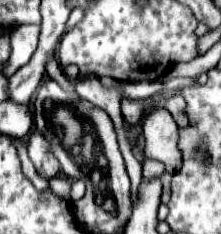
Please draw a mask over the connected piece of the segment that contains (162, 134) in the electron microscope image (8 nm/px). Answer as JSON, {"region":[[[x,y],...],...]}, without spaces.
{"region":[[[168,109],[152,111],[142,123],[145,138],[146,159],[158,159],[166,165],[166,171],[176,173],[182,167],[182,155],[178,149],[178,125]]]}

